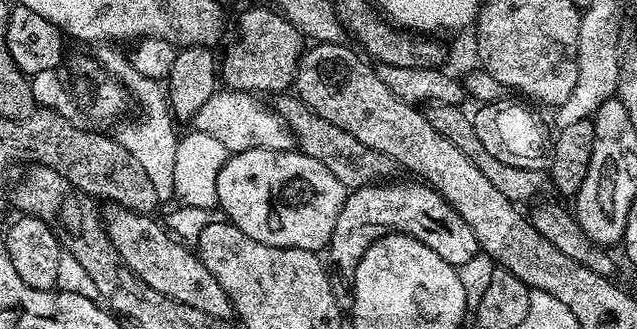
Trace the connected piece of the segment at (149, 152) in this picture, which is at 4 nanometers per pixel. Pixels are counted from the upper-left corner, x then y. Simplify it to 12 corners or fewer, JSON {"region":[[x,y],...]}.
{"region":[[131,77],[142,119],[116,134],[147,169],[174,198],[179,135],[167,87]]}

